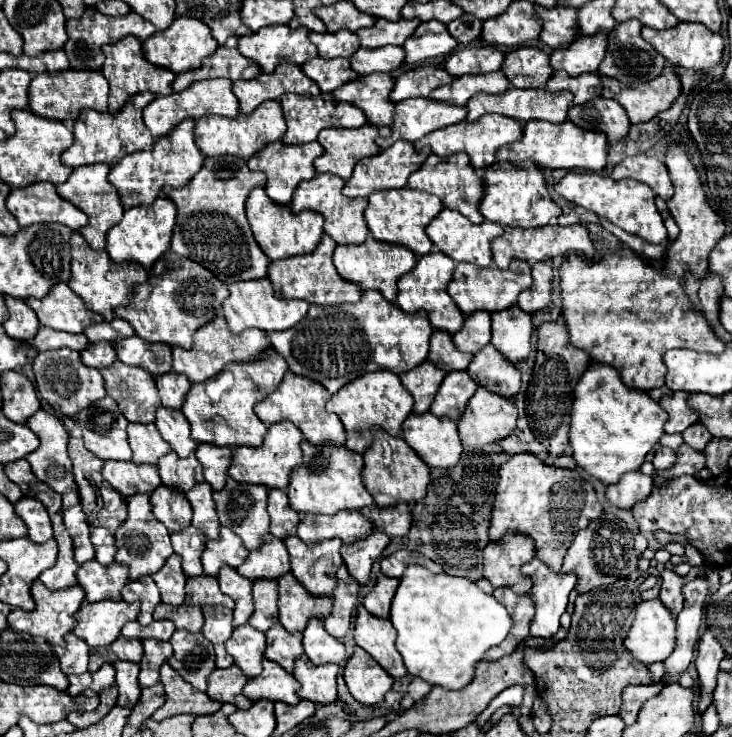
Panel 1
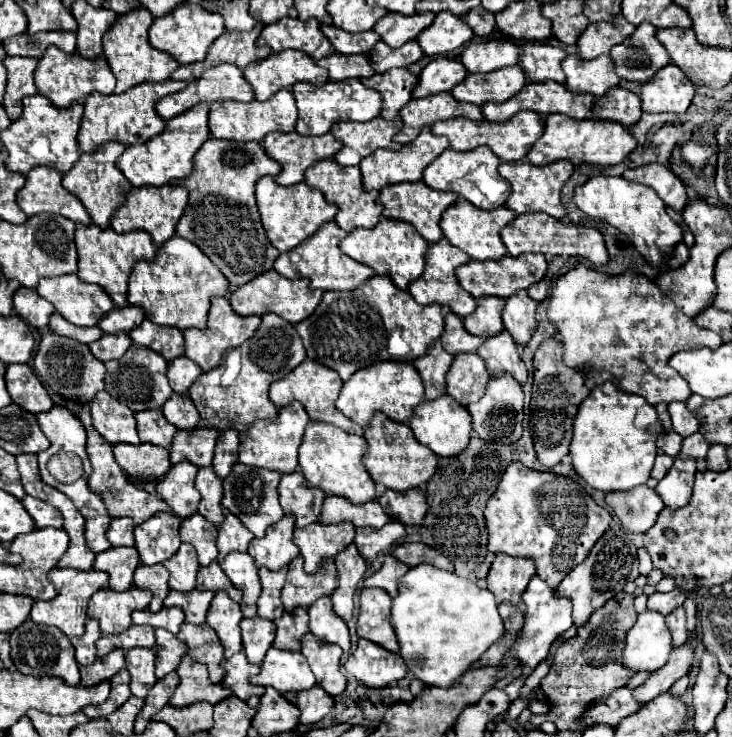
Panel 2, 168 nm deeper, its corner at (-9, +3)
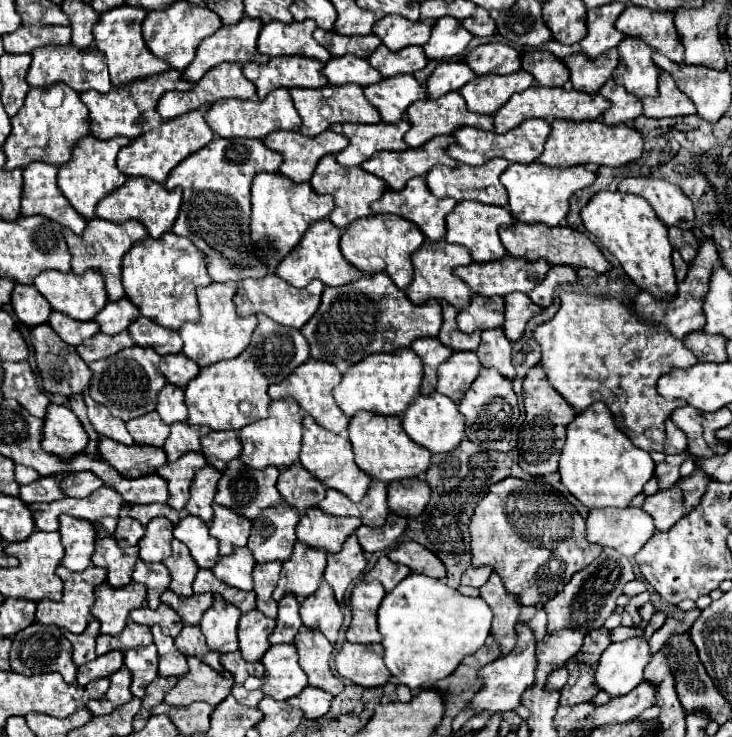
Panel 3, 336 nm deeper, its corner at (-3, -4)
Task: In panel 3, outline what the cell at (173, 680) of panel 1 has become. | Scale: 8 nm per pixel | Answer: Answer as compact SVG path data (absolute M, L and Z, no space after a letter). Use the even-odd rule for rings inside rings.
M187 657L189 673L179 677L177 685L165 695L169 705L191 705L195 701L205 701L209 705L219 705L233 687L233 679L221 677L209 665L197 657Z

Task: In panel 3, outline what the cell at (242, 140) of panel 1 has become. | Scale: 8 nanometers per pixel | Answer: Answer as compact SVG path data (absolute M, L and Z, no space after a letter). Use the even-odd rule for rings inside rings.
M281 87L269 93L265 99L221 99L215 101L209 111L205 113L207 125L213 129L217 137L255 137L263 139L271 131L277 129L289 129L289 131L299 131L301 129L301 117L293 105L293 99L289 95L289 89Z

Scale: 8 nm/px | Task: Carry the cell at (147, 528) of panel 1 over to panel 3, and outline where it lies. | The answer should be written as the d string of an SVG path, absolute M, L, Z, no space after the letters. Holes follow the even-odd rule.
M155 517L147 525L145 537L139 541L139 557L147 563L163 561L171 553L171 541L173 541L173 523L165 517Z

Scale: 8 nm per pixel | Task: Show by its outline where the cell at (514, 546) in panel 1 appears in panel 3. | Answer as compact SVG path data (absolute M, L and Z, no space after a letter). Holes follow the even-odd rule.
M491 573L489 581L481 587L481 597L493 609L491 635L499 645L499 653L507 655L517 641L515 623L521 605L517 605L517 597L509 597L509 593L505 593L505 587L501 585L501 577L497 577L497 573Z

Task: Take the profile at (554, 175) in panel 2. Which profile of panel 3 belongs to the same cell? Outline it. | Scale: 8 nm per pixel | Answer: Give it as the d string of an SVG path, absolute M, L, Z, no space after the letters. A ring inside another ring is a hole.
M511 163L507 171L501 175L501 183L509 193L509 211L515 221L537 221L555 227L567 217L571 195L575 191L591 187L595 183L595 177L597 171L587 169L585 165L555 169L541 163L533 163L533 165Z

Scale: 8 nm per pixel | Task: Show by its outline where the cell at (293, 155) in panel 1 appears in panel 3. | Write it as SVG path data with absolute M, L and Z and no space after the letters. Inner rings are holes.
M331 129L315 137L305 137L299 131L273 131L263 139L263 143L283 155L285 161L279 171L293 181L303 183L311 179L321 157L337 155L345 149L349 139Z

